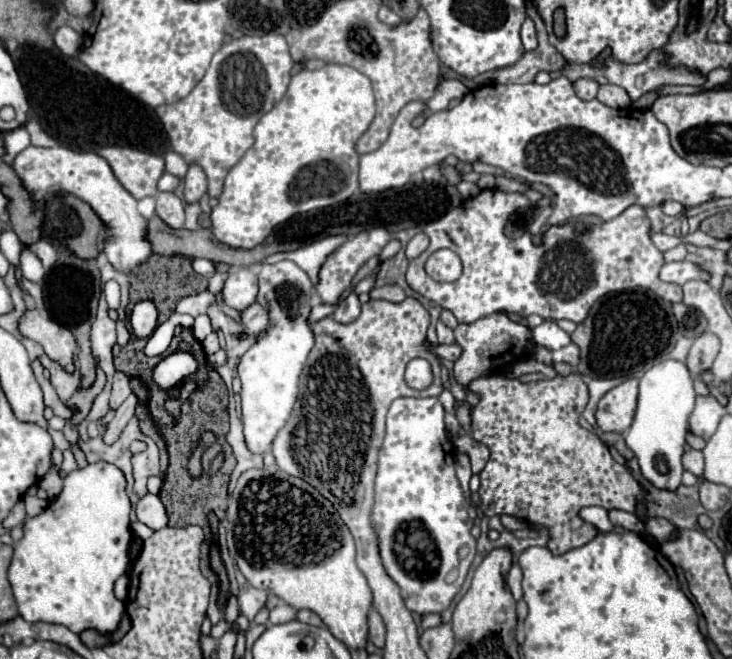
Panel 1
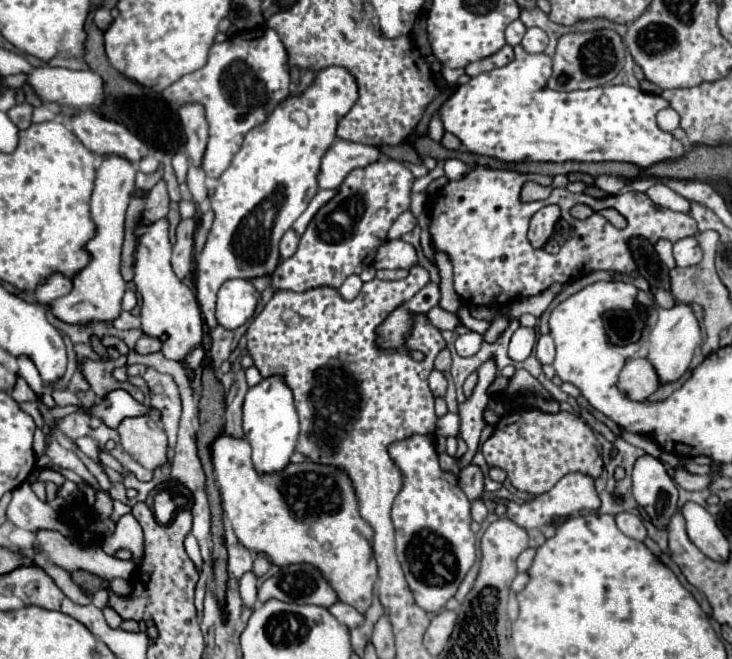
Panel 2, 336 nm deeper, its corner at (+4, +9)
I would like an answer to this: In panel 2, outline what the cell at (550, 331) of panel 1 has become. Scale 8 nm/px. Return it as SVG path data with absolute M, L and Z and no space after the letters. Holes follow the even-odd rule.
M520 326L512 340L510 340L510 348L508 348L508 356L514 360L514 362L522 362L526 360L530 354L532 354L532 348L536 344L536 330L534 328L524 328Z

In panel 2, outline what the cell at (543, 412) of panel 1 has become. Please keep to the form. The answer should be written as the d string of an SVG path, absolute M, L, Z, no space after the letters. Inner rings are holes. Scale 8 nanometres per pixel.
M520 408L496 424L494 434L482 444L482 454L490 468L502 468L516 490L528 494L548 492L562 476L580 472L590 478L598 478L604 470L602 456L598 452L598 440L584 420L570 412L546 414L538 408Z

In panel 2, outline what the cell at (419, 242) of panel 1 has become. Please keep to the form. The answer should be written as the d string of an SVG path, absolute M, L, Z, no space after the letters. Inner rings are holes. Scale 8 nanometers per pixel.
M406 210L406 212L392 224L392 228L390 228L390 232L388 232L388 238L400 238L402 234L412 232L414 226L416 226L416 218L412 216L410 210Z

